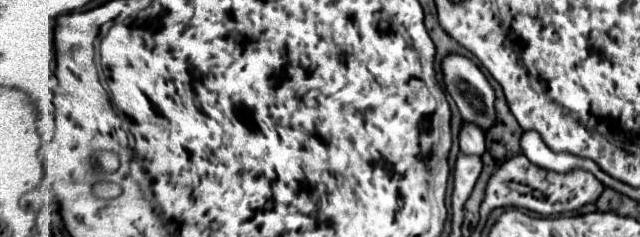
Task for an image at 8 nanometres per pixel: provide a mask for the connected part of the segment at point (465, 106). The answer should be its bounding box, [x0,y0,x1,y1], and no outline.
[441,53,495,131]

